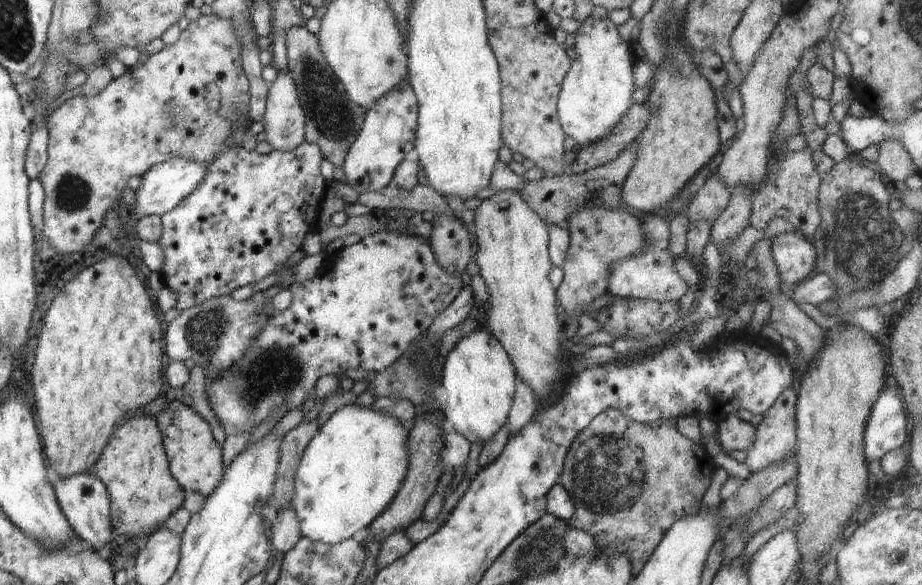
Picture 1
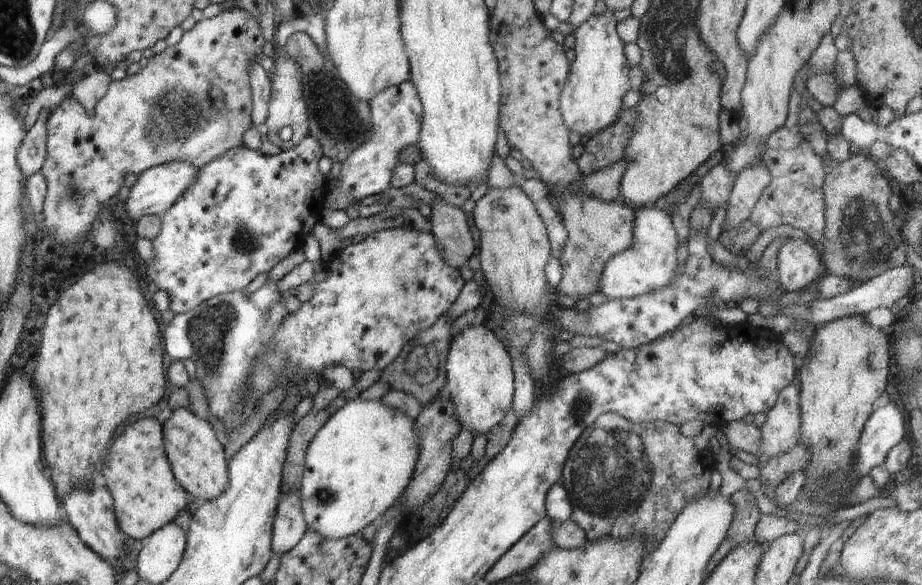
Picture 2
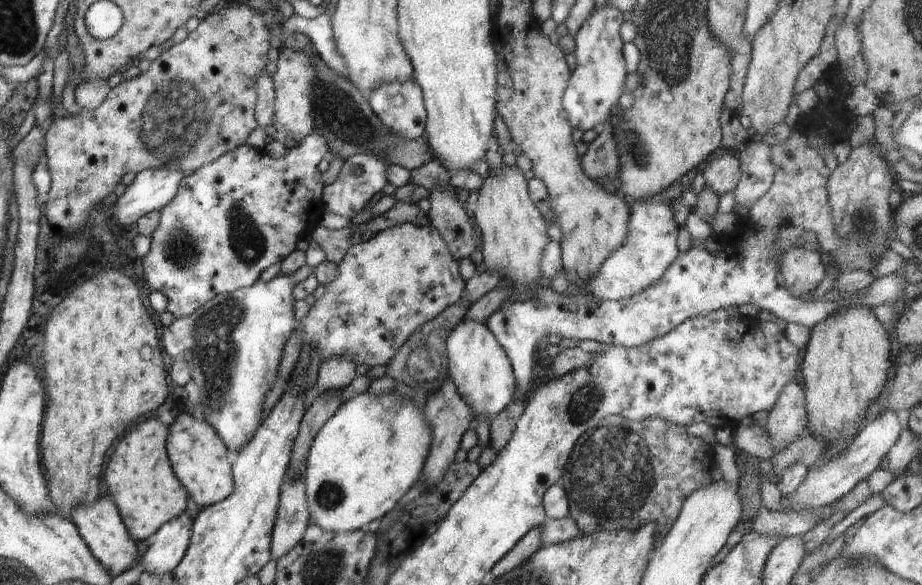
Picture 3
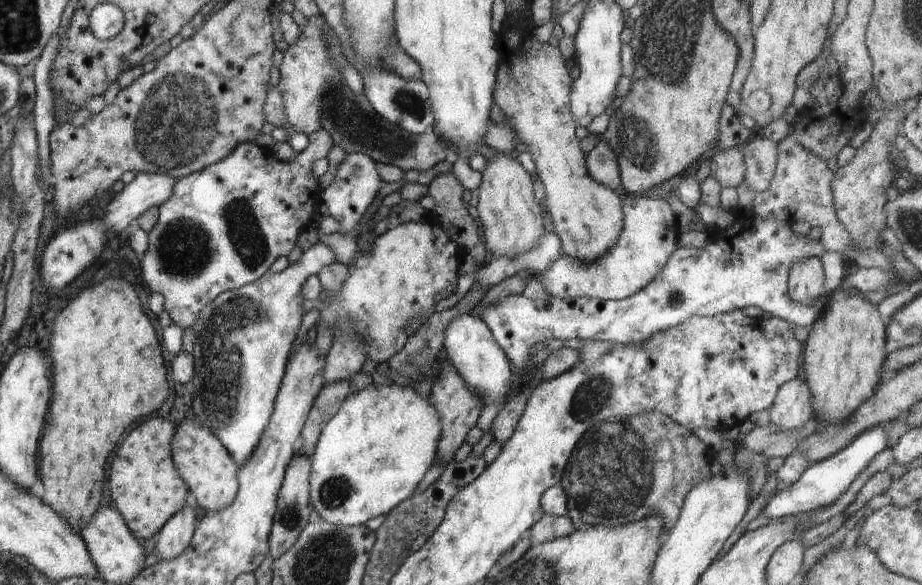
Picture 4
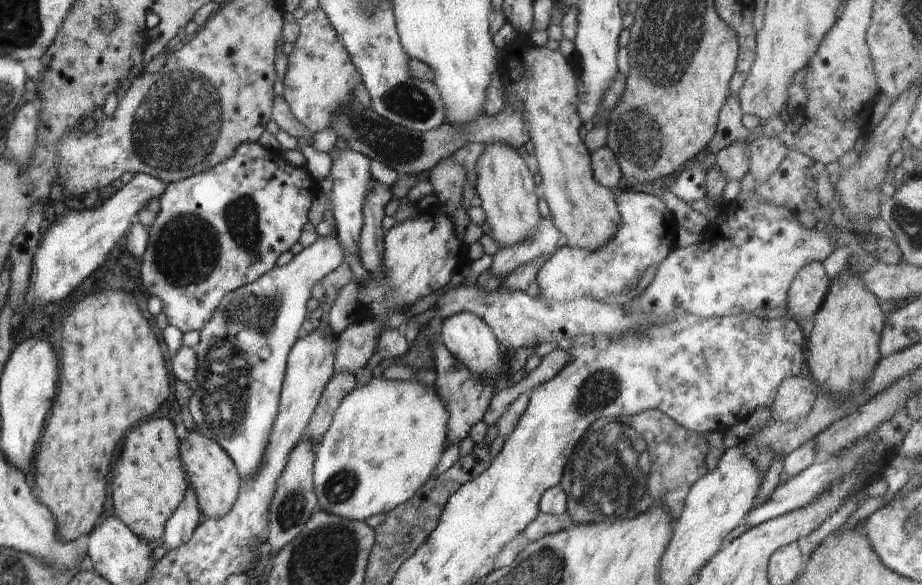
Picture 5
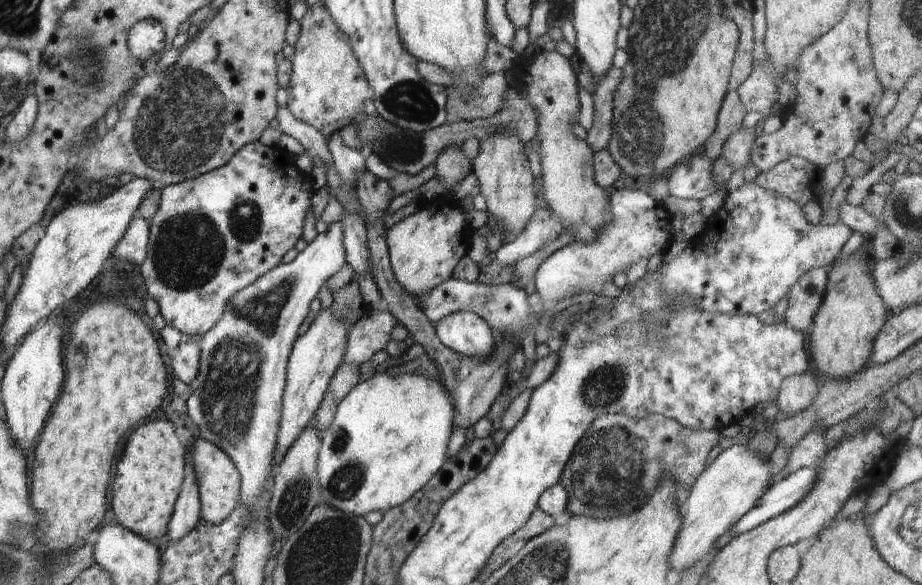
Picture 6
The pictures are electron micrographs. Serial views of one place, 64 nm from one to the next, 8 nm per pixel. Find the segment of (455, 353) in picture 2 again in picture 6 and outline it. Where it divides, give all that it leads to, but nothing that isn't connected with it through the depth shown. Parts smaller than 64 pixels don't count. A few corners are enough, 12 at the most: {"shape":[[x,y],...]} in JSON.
{"shape":[[470,311],[435,325],[438,340],[460,355],[489,359],[490,325]]}

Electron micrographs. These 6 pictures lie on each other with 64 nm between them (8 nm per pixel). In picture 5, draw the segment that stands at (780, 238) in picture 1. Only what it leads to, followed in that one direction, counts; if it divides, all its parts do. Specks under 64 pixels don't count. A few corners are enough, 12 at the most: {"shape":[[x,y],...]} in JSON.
{"shape":[[824,265],[799,270],[788,318],[812,319],[829,291]]}

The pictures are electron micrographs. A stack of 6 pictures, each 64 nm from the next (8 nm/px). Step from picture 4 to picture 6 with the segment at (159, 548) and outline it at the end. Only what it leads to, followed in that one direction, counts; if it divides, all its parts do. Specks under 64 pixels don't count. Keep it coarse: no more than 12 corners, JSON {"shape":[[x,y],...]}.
{"shape":[[186,456],[185,477],[165,539],[177,541],[200,516],[199,484]]}

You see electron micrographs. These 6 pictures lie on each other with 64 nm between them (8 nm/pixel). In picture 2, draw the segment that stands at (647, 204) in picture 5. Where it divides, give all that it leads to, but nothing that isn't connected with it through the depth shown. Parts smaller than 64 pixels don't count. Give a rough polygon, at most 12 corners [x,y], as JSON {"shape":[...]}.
{"shape":[[634,208],[633,246],[606,262],[599,291],[637,297],[675,275],[670,214]]}

